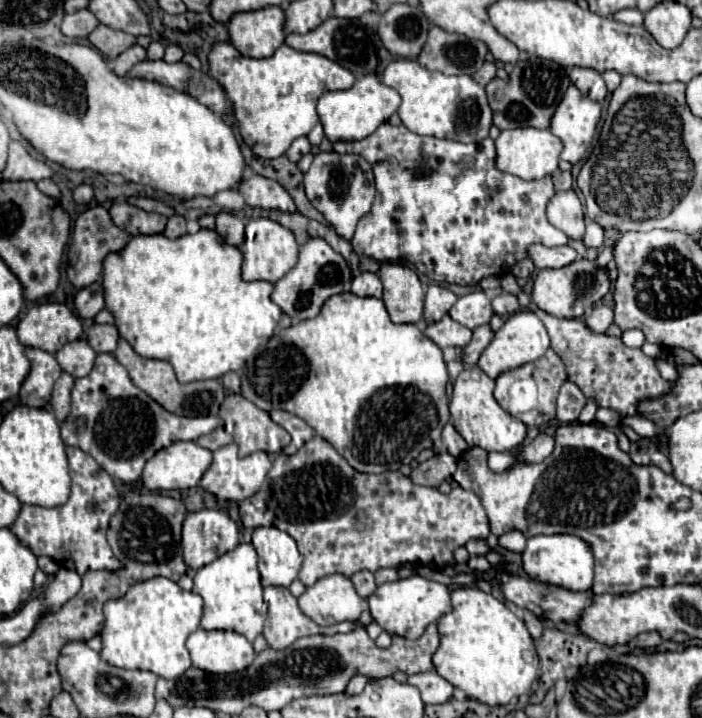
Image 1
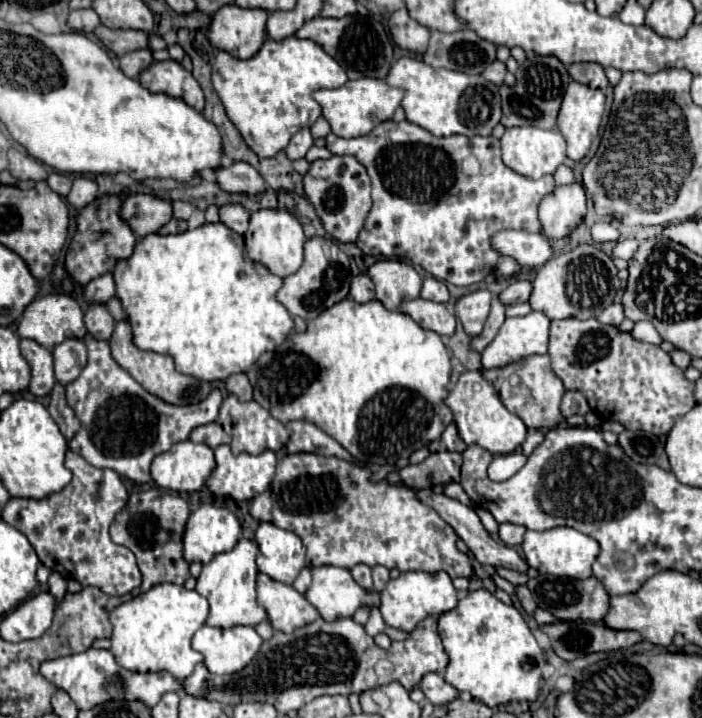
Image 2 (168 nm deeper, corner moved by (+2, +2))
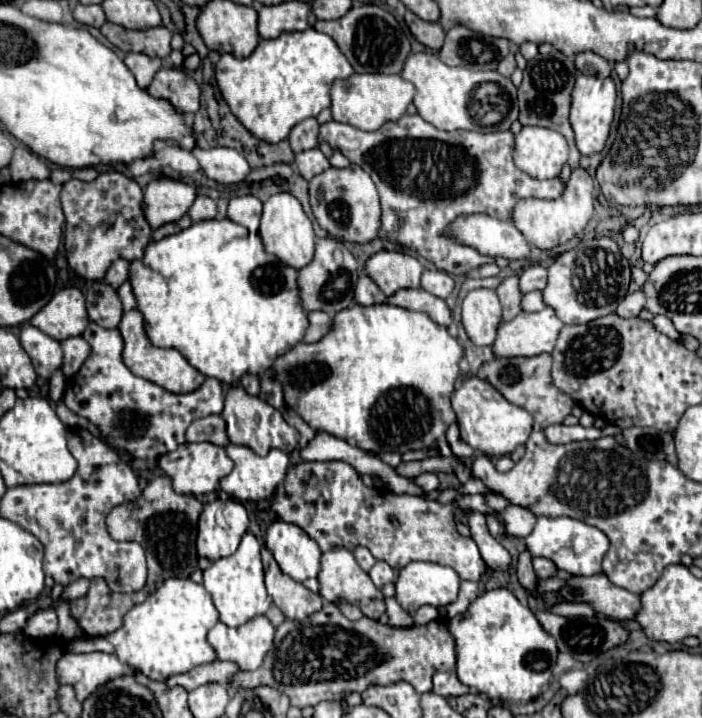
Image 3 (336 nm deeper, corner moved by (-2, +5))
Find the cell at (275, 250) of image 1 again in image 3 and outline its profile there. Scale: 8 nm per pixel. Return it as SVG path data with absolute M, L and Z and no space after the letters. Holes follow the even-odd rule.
M291 193L271 195L271 199L267 199L263 203L259 235L263 239L265 251L273 253L275 257L279 257L285 265L289 265L293 269L303 269L313 259L313 253L315 253L315 231L313 231L313 225L309 221L309 217L305 215L301 203Z

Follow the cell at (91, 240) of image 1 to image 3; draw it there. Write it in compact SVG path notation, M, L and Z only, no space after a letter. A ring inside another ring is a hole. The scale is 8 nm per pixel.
M105 171L97 179L85 183L79 179L71 179L63 185L61 191L61 203L65 211L65 251L67 251L67 261L71 269L89 281L99 281L107 273L107 267L123 257L127 261L135 261L143 257L145 247L151 241L151 227L143 215L143 191L135 179L125 177L119 171Z

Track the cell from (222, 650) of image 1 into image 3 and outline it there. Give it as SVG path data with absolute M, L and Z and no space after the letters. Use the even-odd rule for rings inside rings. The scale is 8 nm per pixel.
M257 615L239 627L217 623L207 639L217 651L217 659L235 661L243 671L257 669L271 649L275 627L265 615Z

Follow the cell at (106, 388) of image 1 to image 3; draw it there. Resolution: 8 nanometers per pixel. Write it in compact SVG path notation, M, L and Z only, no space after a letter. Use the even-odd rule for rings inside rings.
M89 323L83 331L83 339L91 345L91 355L67 381L63 401L73 413L97 425L109 447L127 449L133 455L133 469L153 469L161 455L185 443L185 431L191 421L223 411L223 389L217 379L207 377L199 389L175 395L127 369L121 357L123 337L117 329Z

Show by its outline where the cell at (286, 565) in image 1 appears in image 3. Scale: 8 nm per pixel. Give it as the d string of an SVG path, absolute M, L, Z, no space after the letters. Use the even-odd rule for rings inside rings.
M275 521L267 529L265 545L273 551L281 571L295 581L317 577L321 565L321 549L301 527L285 521Z

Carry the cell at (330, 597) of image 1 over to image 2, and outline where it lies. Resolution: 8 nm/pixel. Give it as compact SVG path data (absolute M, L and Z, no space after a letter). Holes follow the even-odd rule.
M319 566L313 568L313 582L305 598L317 608L319 616L327 622L351 618L363 604L379 606L377 592L365 592L345 568Z

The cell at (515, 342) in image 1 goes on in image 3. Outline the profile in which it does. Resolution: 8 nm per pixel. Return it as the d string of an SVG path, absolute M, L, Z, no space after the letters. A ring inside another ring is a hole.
M551 307L537 313L521 311L515 319L499 327L493 351L497 357L535 357L551 353L563 321Z

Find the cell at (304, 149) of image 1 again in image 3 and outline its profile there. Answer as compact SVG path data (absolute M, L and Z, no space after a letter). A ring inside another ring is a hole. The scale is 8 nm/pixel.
M315 117L303 119L289 133L291 149L295 153L299 153L299 151L305 151L305 149L317 147L317 135L319 135L319 123L317 123L317 119Z

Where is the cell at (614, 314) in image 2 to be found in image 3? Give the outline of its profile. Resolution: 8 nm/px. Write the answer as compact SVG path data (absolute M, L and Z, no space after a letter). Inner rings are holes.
M639 289L639 291L635 291L635 293L629 293L629 295L623 299L623 303L619 303L617 315L619 315L619 317L625 317L625 319L627 319L627 317L637 317L643 307L645 307L645 295L643 295L643 291Z

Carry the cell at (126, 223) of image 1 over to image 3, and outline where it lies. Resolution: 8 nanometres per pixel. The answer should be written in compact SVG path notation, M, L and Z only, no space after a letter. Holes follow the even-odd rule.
M169 177L153 179L145 187L145 199L143 199L143 211L151 229L179 221L191 209L195 197L197 189L189 183L175 181Z

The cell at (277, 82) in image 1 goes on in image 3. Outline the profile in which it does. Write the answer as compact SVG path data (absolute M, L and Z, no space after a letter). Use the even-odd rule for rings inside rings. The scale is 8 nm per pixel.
M307 27L305 31L289 31L279 35L277 39L263 39L259 41L257 49L245 57L235 59L233 55L221 55L219 63L215 65L215 77L217 85L221 89L223 99L227 99L227 105L231 107L233 115L259 139L269 143L279 143L289 137L289 131L307 117L317 117L321 109L331 105L331 83L335 79L347 79L353 73L351 63L341 53L337 43L325 35L315 31L313 27Z

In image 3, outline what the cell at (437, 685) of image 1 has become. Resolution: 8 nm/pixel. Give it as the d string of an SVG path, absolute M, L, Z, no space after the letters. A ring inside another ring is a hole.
M439 671L433 675L433 691L443 697L451 697L451 695L467 695L471 689L459 681L457 673L453 673L453 671L441 673Z

